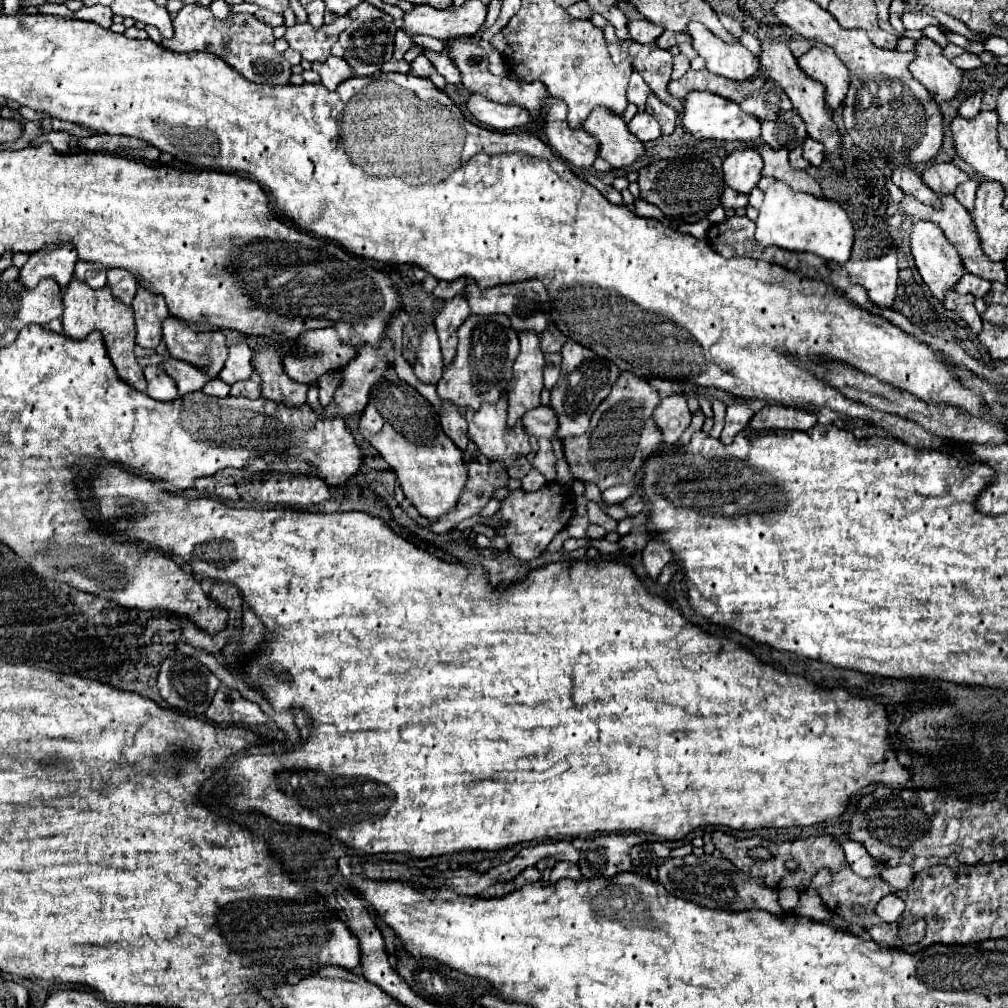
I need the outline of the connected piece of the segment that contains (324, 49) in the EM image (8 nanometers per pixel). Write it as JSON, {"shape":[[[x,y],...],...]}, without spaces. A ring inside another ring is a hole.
{"shape":[[[337,17],[331,25],[323,25],[321,29],[313,29],[309,23],[297,23],[287,27],[285,41],[291,49],[299,51],[303,59],[315,63],[325,61],[331,55],[333,43],[337,43],[339,35],[349,27],[349,17]]]}

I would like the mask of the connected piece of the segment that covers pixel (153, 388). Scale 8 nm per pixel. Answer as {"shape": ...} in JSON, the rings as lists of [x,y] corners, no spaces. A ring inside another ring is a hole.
{"shape":[[[145,367],[143,369],[147,379],[147,395],[157,401],[173,401],[179,397],[175,381],[163,373],[159,367]]]}

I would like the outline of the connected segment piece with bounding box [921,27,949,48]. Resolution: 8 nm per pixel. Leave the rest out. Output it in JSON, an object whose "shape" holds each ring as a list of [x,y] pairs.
{"shape":[[[925,27],[925,29],[921,29],[921,33],[923,33],[923,37],[927,37],[927,39],[931,39],[931,41],[935,41],[935,43],[937,43],[937,45],[941,45],[942,48],[949,44],[949,41],[945,35],[943,35],[943,31],[941,31],[939,27]]]}

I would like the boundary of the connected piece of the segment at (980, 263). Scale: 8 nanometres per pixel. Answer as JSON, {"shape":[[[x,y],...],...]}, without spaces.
{"shape":[[[905,195],[903,203],[901,203],[901,209],[903,209],[907,215],[915,217],[915,219],[927,219],[927,221],[935,223],[935,225],[945,233],[945,237],[949,239],[949,243],[957,249],[957,253],[959,253],[959,257],[961,257],[961,261],[963,261],[967,273],[973,273],[973,275],[977,275],[977,277],[981,277],[981,279],[987,279],[987,281],[999,281],[999,283],[1007,285],[1005,265],[999,263],[999,261],[991,261],[989,257],[985,257],[985,253],[983,253],[983,249],[981,249],[981,241],[977,241],[977,229],[973,229],[973,219],[971,219],[971,215],[967,213],[967,209],[965,209],[953,195],[941,197],[941,203],[943,203],[941,209],[933,209],[933,207],[927,207],[927,205],[915,201],[915,197]]]}

